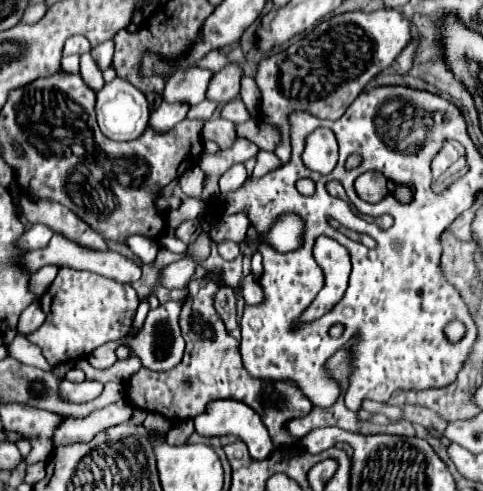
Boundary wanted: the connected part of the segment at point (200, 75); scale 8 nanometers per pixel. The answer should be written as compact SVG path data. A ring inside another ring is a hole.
M192 66L188 70L176 70L166 82L164 100L166 102L186 102L190 106L206 98L208 82L212 80L212 70Z

